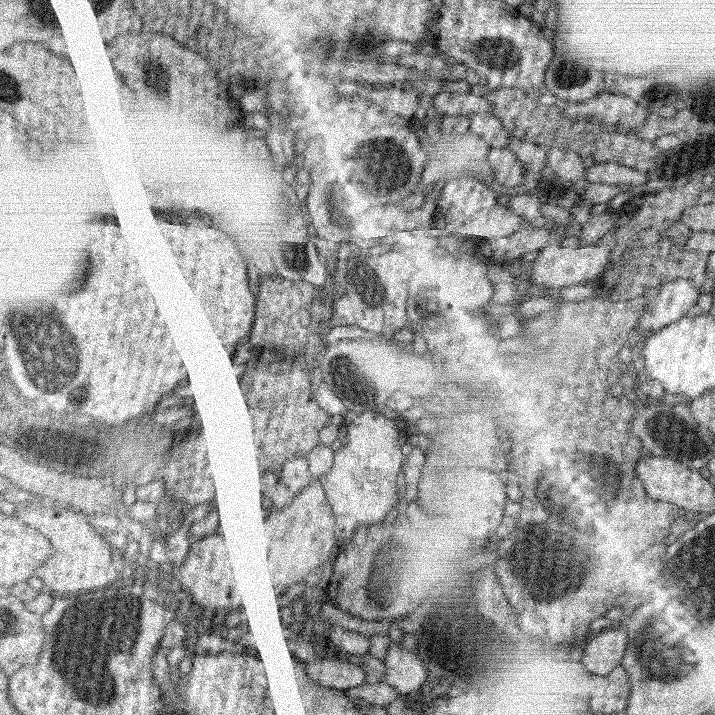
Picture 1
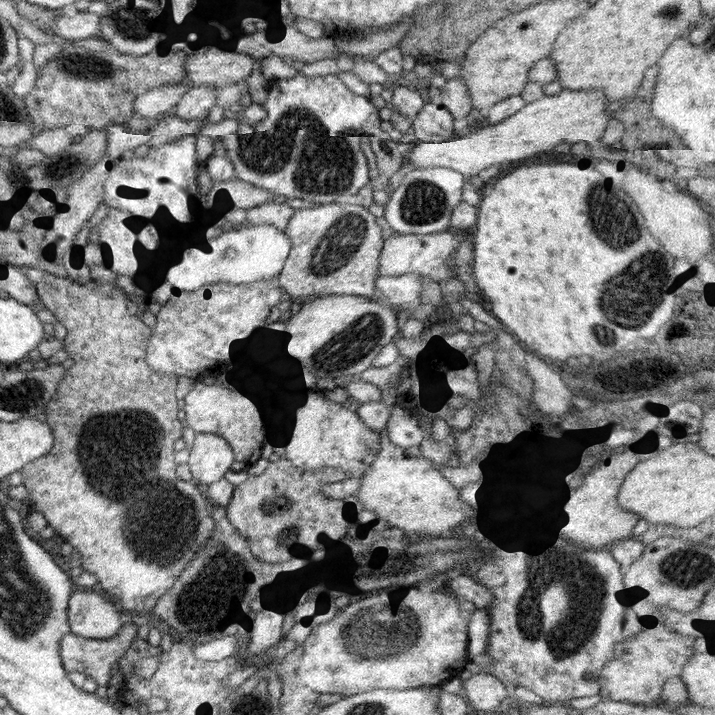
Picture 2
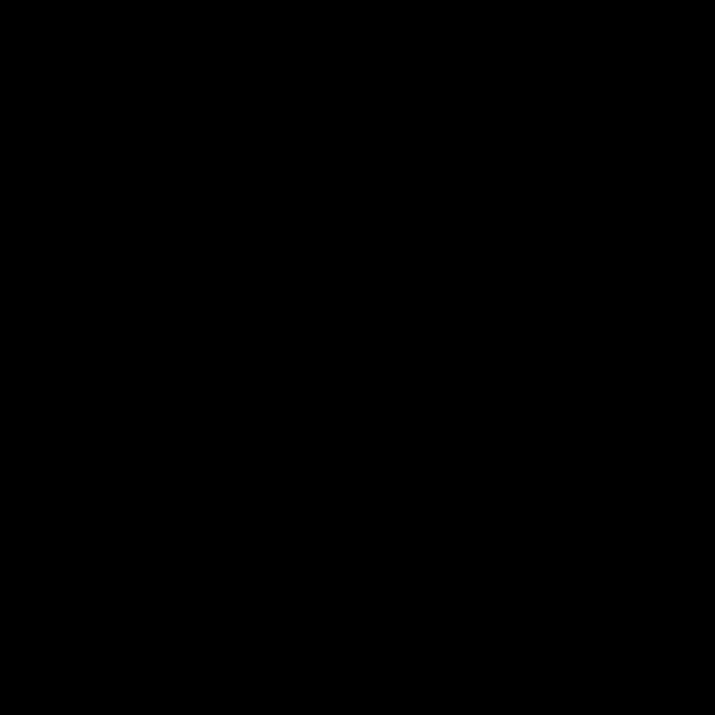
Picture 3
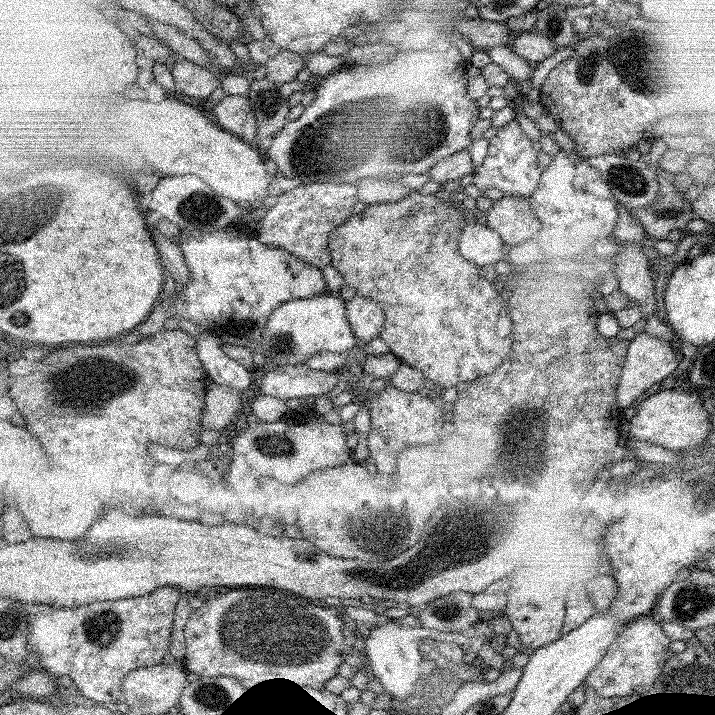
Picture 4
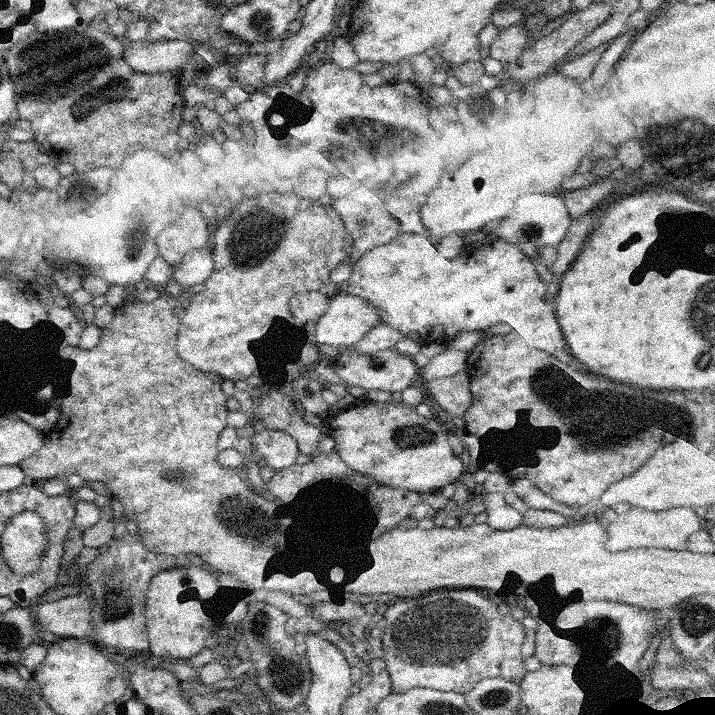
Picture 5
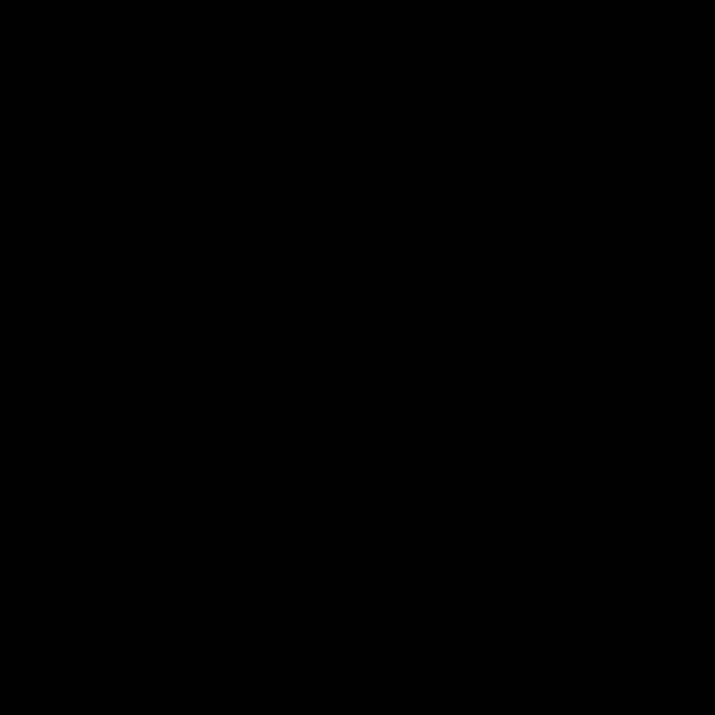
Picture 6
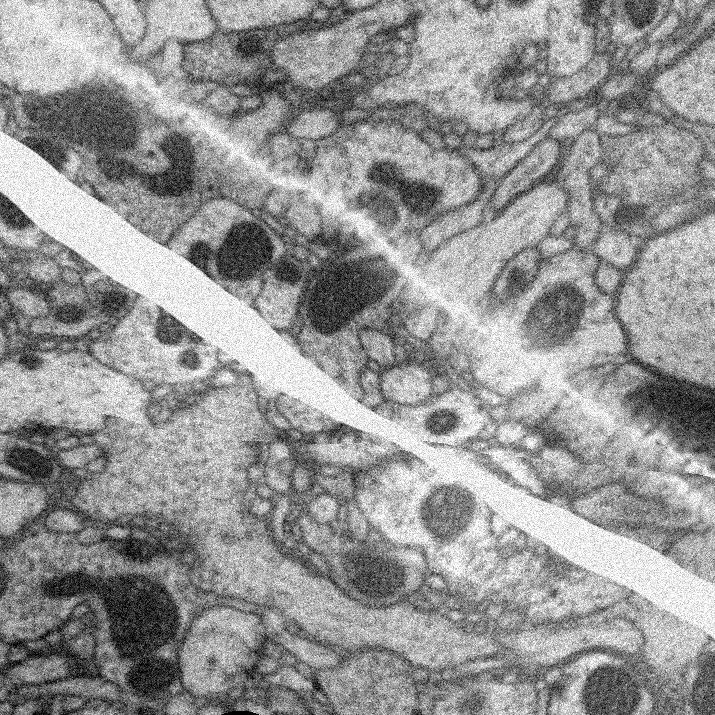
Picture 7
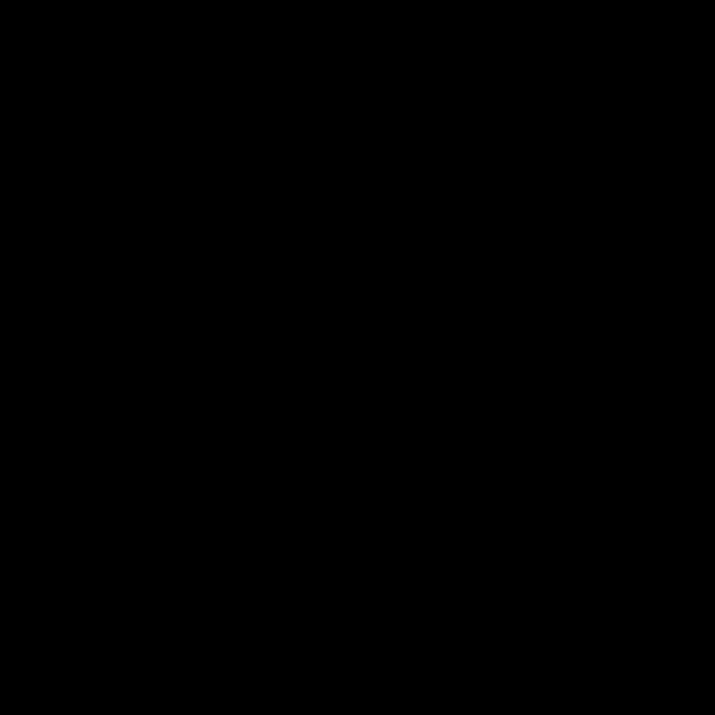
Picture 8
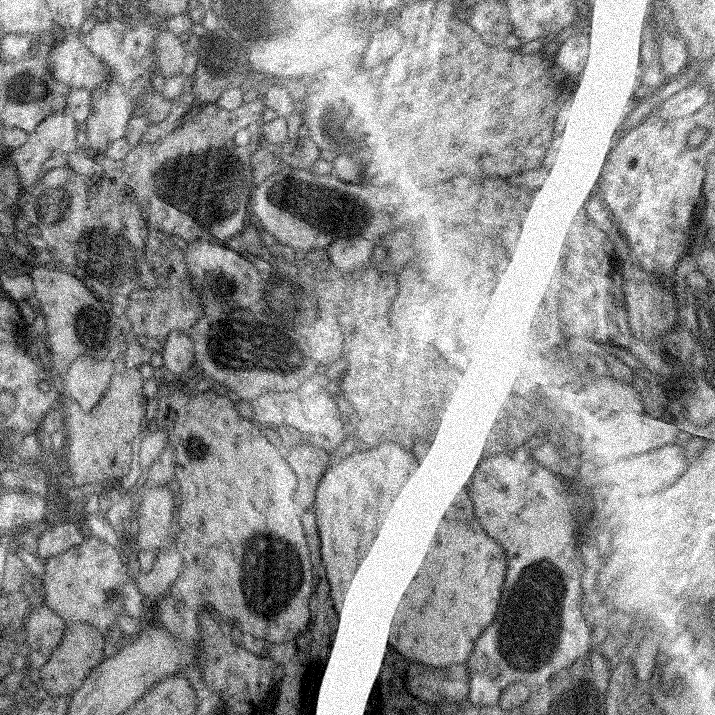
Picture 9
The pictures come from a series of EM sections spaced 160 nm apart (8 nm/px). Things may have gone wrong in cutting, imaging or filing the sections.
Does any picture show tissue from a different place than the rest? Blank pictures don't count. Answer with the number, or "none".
9

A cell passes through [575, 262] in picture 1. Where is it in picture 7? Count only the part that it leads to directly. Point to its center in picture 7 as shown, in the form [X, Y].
[281, 287]

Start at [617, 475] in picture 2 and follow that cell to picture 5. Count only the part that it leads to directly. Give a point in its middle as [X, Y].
[638, 529]

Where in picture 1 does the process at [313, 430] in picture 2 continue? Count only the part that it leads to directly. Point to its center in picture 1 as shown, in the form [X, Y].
[365, 478]

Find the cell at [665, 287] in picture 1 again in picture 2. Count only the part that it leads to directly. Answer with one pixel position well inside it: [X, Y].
[15, 281]

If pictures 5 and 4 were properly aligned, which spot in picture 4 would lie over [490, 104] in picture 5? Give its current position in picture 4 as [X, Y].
[256, 89]

